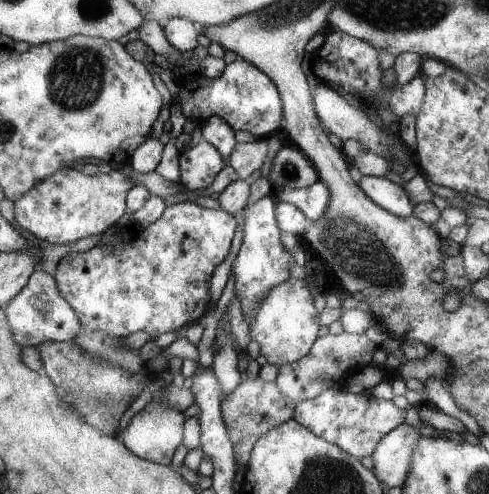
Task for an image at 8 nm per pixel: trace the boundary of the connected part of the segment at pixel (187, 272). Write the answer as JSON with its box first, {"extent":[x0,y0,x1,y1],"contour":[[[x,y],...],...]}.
{"extent":[53,199,236,340],"contour":[[[192,199],[174,203],[152,224],[135,228],[130,223],[127,228],[120,227],[119,234],[125,234],[121,243],[97,244],[88,251],[67,253],[60,259],[53,277],[58,292],[71,304],[82,329],[101,331],[119,339],[144,330],[154,340],[182,326],[197,324],[204,314],[208,315],[212,272],[228,256],[236,226],[236,218],[224,209],[208,210]]]}

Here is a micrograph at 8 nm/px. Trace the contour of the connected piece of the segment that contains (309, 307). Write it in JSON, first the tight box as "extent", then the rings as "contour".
{"extent":[246,276,320,367],"contour":[[[292,276],[274,287],[246,322],[252,340],[256,340],[260,345],[261,354],[265,355],[268,363],[278,364],[280,367],[308,355],[313,344],[317,342],[320,328],[318,312],[314,308],[308,284]]]}

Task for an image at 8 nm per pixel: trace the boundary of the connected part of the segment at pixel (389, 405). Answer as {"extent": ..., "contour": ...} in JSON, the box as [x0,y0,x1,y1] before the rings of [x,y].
{"extent":[293,386,407,459],"contour":[[[336,386],[297,404],[293,419],[310,432],[362,459],[371,456],[382,438],[404,423],[406,412],[407,409],[398,408],[391,400],[376,398],[371,392],[353,393]]]}

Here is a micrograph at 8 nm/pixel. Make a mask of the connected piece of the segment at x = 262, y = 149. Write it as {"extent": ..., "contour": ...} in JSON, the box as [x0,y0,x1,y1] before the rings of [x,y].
{"extent":[228,139,268,180],"contour":[[[256,139],[251,143],[237,142],[234,148],[228,164],[236,170],[240,179],[246,180],[268,160],[268,139]]]}

